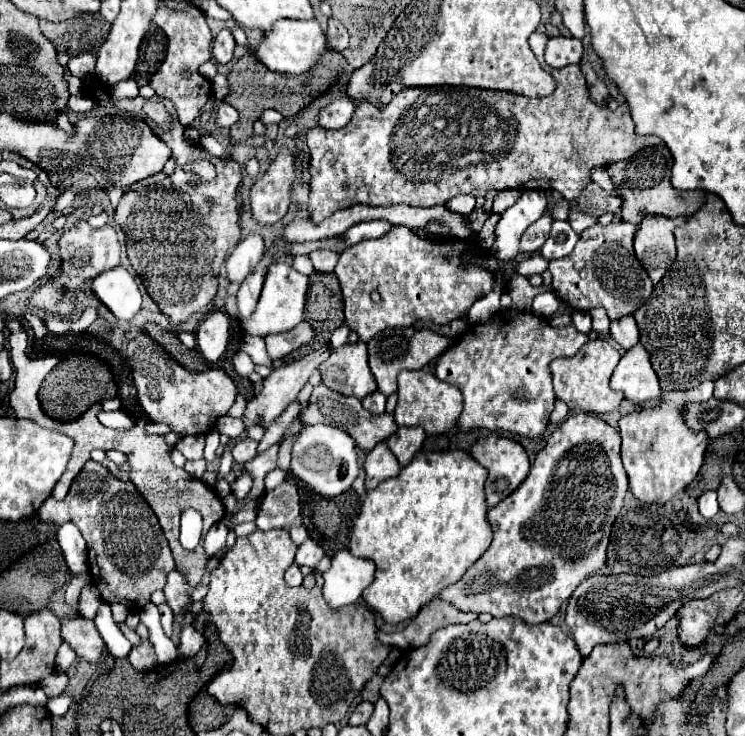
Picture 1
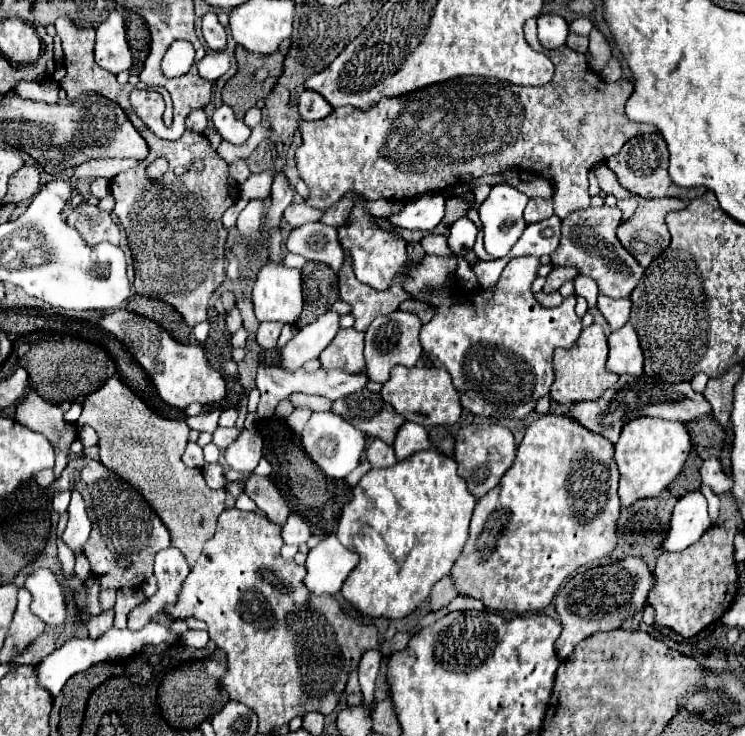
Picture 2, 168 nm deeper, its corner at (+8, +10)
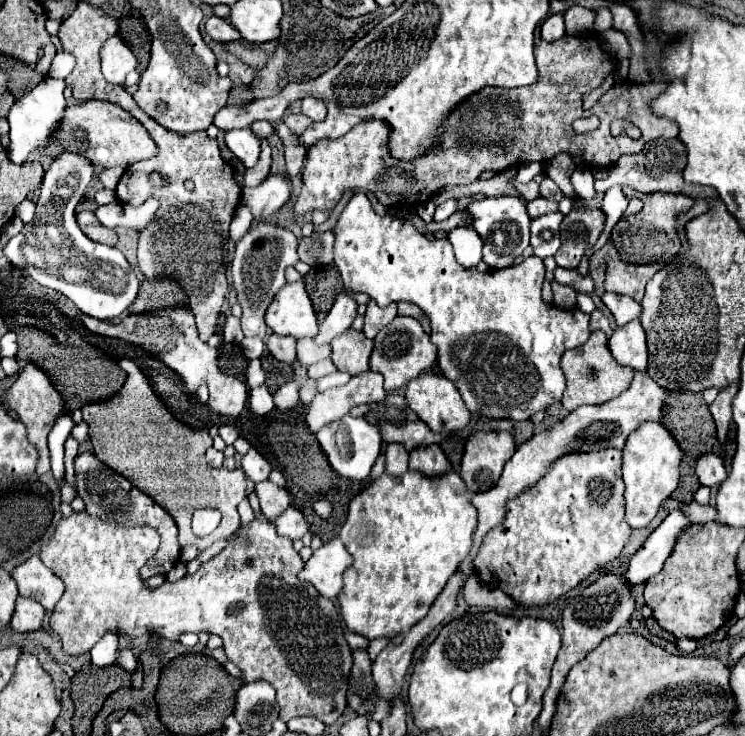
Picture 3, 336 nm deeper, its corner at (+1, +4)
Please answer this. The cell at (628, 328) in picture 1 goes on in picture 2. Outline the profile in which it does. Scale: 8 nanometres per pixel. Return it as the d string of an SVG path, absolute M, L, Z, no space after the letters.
M599 296L597 308L605 316L605 320L609 322L613 332L629 322L629 312L631 312L631 300L629 298L613 300L613 298L607 298L607 296Z

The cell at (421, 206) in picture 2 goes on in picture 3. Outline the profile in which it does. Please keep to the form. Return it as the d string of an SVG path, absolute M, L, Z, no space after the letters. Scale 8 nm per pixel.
M446 200L444 204L438 206L438 210L434 214L434 222L442 222L442 220L450 218L456 210L458 210L458 200Z

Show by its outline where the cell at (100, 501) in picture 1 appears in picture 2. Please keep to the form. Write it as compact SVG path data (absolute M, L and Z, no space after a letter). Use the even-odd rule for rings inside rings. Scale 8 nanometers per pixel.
M87 456L69 460L61 478L55 480L45 492L49 496L55 496L55 492L65 490L75 490L85 500L93 530L83 552L91 564L91 572L97 578L99 588L139 588L153 574L155 554L171 546L169 532L161 518L131 484L127 484L115 472L105 468L101 462L95 462ZM117 560L125 560L127 566L119 566Z

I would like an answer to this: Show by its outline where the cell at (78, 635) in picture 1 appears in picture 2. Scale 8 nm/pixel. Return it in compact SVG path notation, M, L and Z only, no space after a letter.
M37 568L25 582L25 588L33 596L31 612L39 616L49 628L63 630L69 620L63 588L59 586L55 574L47 568Z

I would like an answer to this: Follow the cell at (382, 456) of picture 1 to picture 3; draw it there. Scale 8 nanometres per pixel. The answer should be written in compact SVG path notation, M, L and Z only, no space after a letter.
M388 444L386 448L386 470L392 476L402 476L408 472L408 450L402 444Z

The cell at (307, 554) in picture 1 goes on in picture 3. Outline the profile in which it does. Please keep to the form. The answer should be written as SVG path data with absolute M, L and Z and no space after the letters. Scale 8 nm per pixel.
M288 506L276 520L274 520L276 532L280 536L286 536L290 540L298 540L308 532L308 524L302 516L300 510L296 510L294 506Z

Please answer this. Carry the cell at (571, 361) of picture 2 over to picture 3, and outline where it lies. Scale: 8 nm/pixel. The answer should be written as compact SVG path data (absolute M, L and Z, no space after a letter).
M602 330L592 332L592 336L588 338L588 342L584 346L564 352L562 370L564 370L564 376L568 378L562 406L568 412L576 410L582 404L604 404L604 402L616 398L630 386L632 376L634 376L634 370L630 370L628 366L618 366L618 362L614 362L614 356L610 354L610 350L606 346L606 334Z

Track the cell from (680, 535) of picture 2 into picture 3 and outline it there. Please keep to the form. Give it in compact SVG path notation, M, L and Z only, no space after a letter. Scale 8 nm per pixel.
M682 510L670 512L662 524L646 538L646 542L636 550L636 554L630 558L628 572L624 574L624 580L630 588L646 582L648 578L656 576L666 558L670 556L676 538L690 526L692 522L682 514Z

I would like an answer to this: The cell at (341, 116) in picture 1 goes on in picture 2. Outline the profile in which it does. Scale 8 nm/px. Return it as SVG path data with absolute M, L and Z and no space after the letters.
M307 90L299 98L299 112L303 120L321 120L329 116L331 110L331 104L327 104L327 100L323 100L323 96L315 90Z

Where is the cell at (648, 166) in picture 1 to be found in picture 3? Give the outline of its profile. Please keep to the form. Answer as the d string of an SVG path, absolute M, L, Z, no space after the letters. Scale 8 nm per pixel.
M658 138L654 142L648 142L642 148L642 152L622 156L618 160L618 164L612 166L610 176L604 178L604 180L600 180L600 182L596 182L596 192L598 194L604 194L610 186L618 184L618 186L630 186L630 188L634 188L638 192L644 192L644 194L662 190L662 192L674 192L674 194L686 192L686 194L690 194L692 198L698 198L698 200L718 198L718 192L714 188L708 188L708 186L698 186L698 188L688 186L684 182L684 178L682 178L684 166L686 166L686 148L682 146L682 140L678 140L678 138L674 138L674 140Z

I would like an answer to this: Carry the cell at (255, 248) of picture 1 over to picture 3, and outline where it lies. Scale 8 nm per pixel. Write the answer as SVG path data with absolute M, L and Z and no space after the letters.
M272 174L258 188L244 188L242 198L252 208L256 220L270 218L290 198L290 182L286 174Z

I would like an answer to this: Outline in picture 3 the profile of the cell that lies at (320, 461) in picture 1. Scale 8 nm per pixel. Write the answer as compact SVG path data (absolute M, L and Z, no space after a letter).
M350 414L322 426L322 430L318 430L316 438L318 438L322 450L326 452L330 466L338 474L342 474L350 480L366 480L382 450L382 434L380 434L378 426L366 422L366 418L354 418Z

